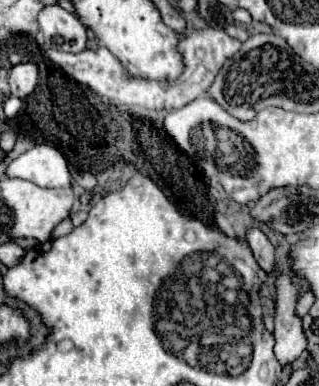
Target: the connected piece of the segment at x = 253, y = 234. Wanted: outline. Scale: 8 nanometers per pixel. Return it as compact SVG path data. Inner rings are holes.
M253 228L253 230L247 232L247 242L249 242L249 246L251 246L251 252L253 252L257 264L259 264L267 274L271 274L273 268L275 268L275 254L273 254L273 246L271 246L271 242L267 240L267 236L265 236L261 230Z

